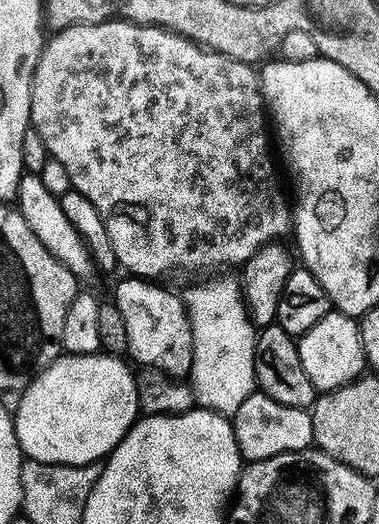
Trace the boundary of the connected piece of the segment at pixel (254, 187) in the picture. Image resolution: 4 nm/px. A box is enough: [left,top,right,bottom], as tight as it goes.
[32,18,294,278]

